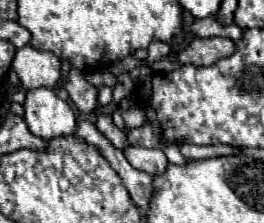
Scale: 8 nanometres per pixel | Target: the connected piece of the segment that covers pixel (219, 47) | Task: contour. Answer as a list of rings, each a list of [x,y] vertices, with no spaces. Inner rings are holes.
[[[210,37],[210,39],[194,39],[182,53],[178,53],[178,61],[182,65],[190,63],[194,67],[208,67],[214,65],[218,59],[230,57],[236,51],[236,43],[224,37]]]

